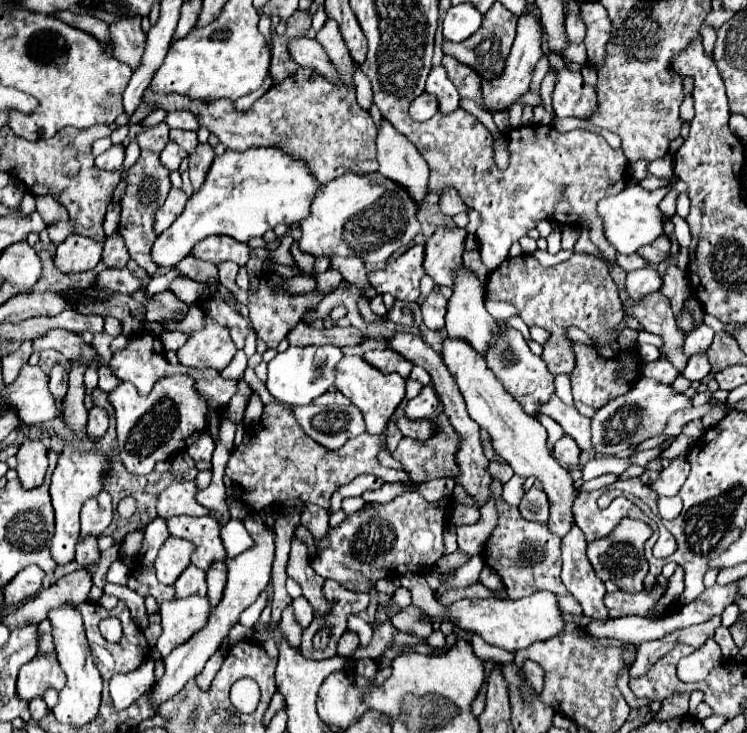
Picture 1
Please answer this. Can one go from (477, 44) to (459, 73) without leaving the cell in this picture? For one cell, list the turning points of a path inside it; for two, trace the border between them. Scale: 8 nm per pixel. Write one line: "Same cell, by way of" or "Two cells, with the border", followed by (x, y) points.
Two cells, with the border (444, 55), (451, 55), (459, 60), (459, 62), (474, 68), (482, 76), (482, 79)

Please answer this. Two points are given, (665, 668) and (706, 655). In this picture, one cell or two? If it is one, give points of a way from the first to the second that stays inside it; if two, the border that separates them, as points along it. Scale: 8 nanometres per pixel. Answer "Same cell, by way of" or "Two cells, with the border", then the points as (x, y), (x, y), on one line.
Two cells, with the border (693, 684), (682, 683), (678, 679), (676, 667), (680, 659), (688, 656), (689, 654), (692, 654), (696, 649)

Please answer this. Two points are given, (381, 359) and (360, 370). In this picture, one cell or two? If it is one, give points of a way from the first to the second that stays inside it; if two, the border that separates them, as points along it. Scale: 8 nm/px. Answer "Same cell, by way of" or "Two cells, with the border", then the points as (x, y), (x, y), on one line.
Two cells, with the border (362, 357), (365, 362), (374, 366), (383, 374), (397, 373), (406, 379)

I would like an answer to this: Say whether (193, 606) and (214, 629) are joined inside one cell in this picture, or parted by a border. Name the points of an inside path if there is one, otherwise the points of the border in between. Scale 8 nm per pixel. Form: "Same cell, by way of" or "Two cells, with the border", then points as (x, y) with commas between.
Two cells, with the border (164, 659), (175, 648), (178, 648), (181, 644), (186, 644), (199, 630), (202, 630), (205, 624), (207, 624), (210, 613)

